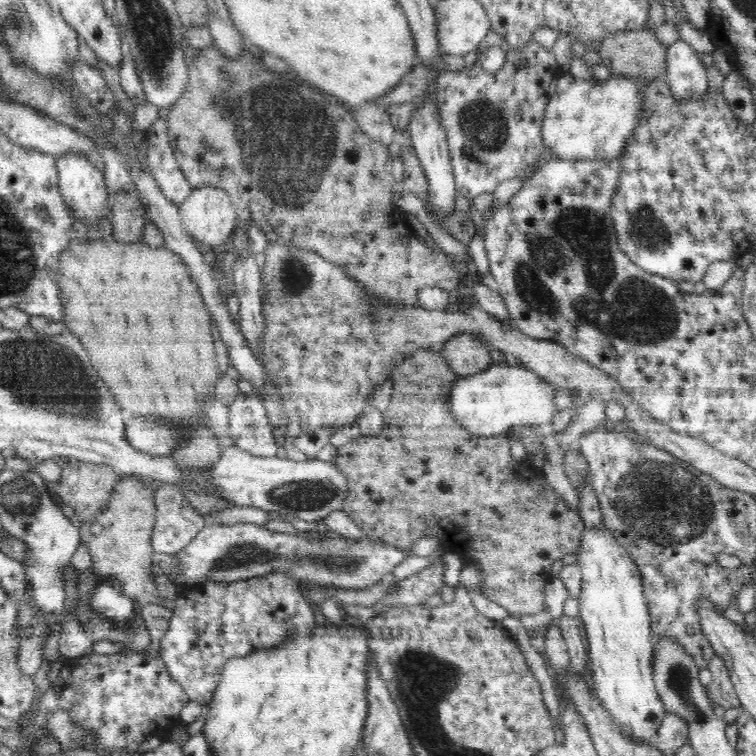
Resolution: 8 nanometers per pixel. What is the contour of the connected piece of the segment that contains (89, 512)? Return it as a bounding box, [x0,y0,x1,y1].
[56,460,118,526]

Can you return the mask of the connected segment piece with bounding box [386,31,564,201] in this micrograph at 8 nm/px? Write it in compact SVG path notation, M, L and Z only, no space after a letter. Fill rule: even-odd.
M491 31L479 46L480 48L498 46L506 52L506 62L500 70L490 73L484 70L480 66L479 59L476 59L471 67L464 70L444 70L440 73L431 94L428 94L428 98L417 97L400 105L386 107L390 121L396 127L396 133L400 134L408 132L407 126L410 124L412 112L416 108L424 106L430 97L436 101L441 124L446 131L446 142L455 174L456 192L470 201L479 194L484 194L484 192L493 193L501 182L510 178L521 178L522 170L526 166L543 158L547 148L542 140L541 125L550 97L556 92L558 79L564 74L553 52L548 51L535 41L531 41L528 47L522 51L514 51L504 37Z

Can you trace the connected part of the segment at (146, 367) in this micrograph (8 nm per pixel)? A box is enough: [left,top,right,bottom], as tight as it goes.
[58,240,222,472]

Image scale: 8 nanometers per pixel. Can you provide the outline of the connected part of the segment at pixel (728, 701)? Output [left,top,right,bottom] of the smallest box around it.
[706,656,740,711]

